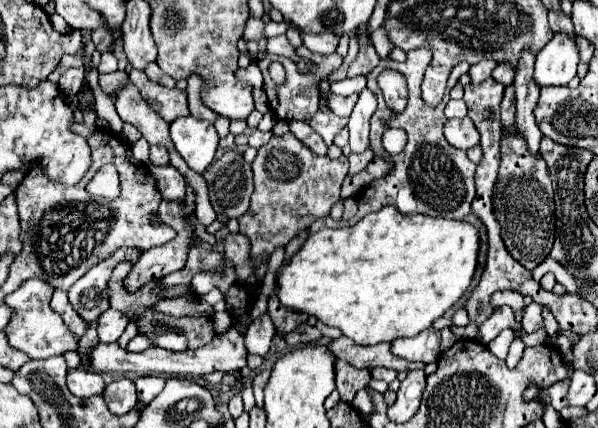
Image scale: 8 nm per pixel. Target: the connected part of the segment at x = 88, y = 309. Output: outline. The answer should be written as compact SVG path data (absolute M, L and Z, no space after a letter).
M121 248L121 252L113 252L109 260L93 266L85 276L81 276L81 280L73 284L73 288L69 288L69 302L85 322L99 318L109 308L107 282L115 264L121 260L137 262L137 256L141 256L137 248Z

